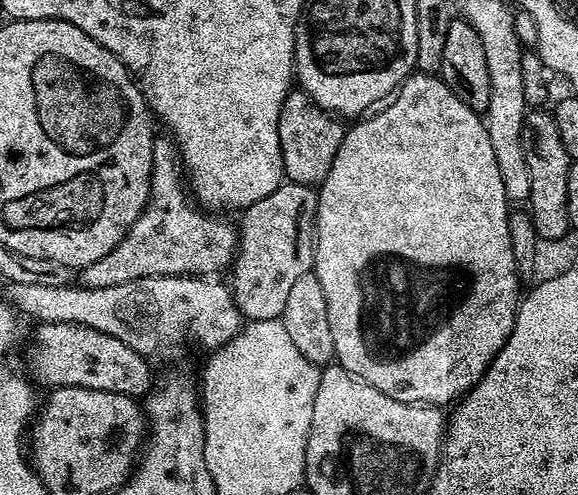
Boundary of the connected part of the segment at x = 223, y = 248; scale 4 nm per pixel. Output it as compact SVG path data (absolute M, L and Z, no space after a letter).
M169 134L156 135L147 205L109 254L82 269L82 287L121 286L121 282L150 276L207 278L215 274L211 272L230 269L237 253L237 228L227 220L226 215L201 210L189 191L175 140Z

